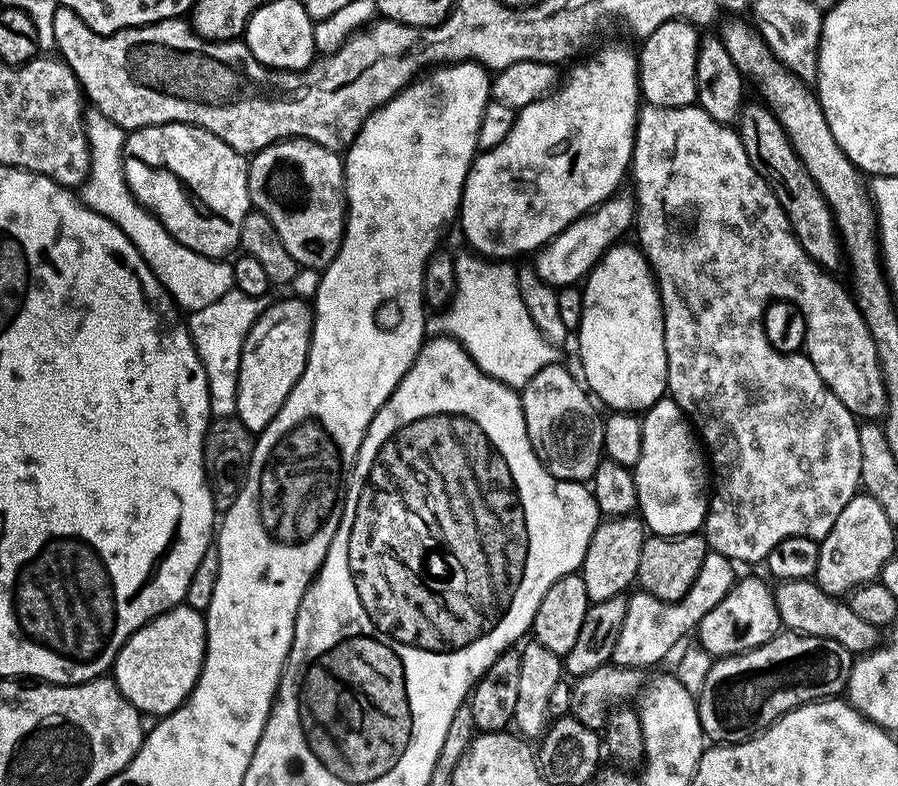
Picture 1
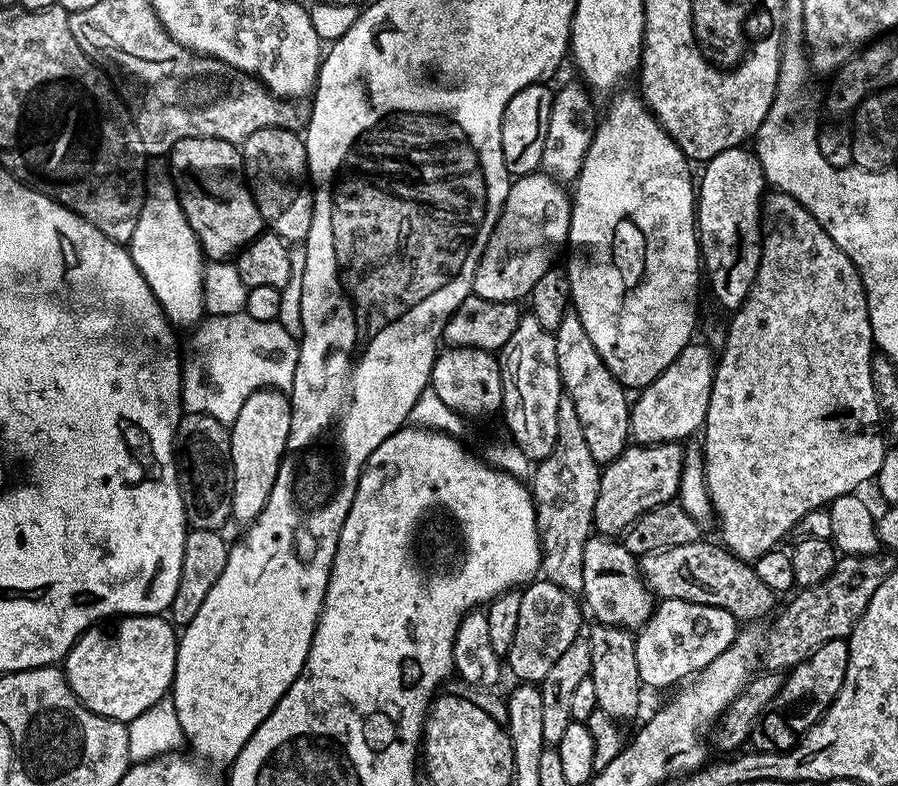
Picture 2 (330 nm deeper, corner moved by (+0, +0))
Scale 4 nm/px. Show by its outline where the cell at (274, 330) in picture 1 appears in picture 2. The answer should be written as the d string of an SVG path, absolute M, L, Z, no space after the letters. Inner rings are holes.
M275 387L260 388L250 394L238 413L238 418L230 425L230 458L234 470L234 494L232 495L232 520L251 522L266 506L270 490L278 478L280 459L284 457L284 443L290 434L290 418L292 417L291 399L283 391Z

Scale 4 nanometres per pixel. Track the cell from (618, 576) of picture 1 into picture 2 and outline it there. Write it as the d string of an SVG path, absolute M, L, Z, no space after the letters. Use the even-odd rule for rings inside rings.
M638 444L625 448L622 455L603 465L598 486L598 498L594 502L592 527L605 538L620 538L642 514L654 510L660 504L669 503L677 495L680 486L682 448L675 444Z

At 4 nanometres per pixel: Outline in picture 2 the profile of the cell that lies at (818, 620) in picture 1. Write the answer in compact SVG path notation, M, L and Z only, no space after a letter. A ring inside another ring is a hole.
M706 540L643 556L638 563L641 579L655 597L714 606L717 611L741 623L764 617L775 600L770 588L758 578L753 565L738 559L721 545L716 546Z

